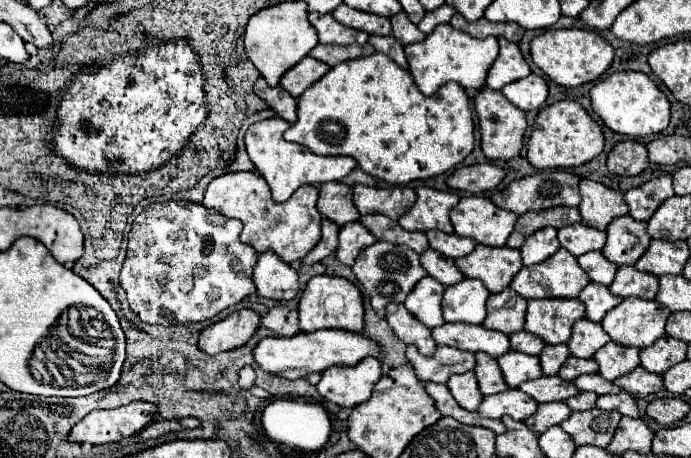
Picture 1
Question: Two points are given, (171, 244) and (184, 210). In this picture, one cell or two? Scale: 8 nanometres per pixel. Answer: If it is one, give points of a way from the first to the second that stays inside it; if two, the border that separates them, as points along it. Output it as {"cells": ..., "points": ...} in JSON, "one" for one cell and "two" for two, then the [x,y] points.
{"cells":"one","points":[[161,237],[171,227]]}

